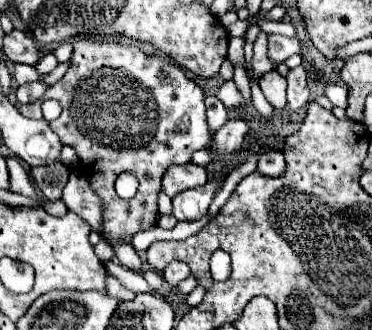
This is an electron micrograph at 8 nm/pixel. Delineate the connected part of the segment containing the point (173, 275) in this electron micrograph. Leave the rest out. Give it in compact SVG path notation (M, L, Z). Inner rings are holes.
M181 260L171 262L171 264L169 264L169 266L163 270L165 280L167 280L169 284L173 284L173 286L177 286L177 284L179 284L181 280L185 280L189 274L191 274L189 266L185 266L185 262L181 262Z

